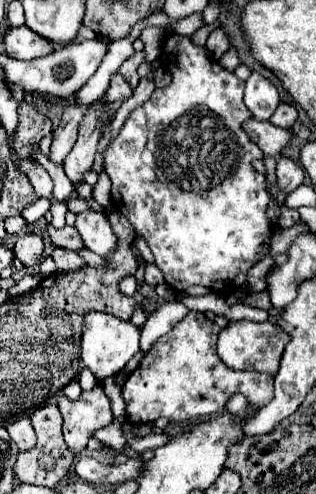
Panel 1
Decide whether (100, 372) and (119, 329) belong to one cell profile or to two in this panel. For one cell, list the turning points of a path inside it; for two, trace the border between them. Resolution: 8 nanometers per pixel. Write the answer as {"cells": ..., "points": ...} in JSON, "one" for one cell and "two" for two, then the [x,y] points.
{"cells":"one","points":[[121,342]]}

